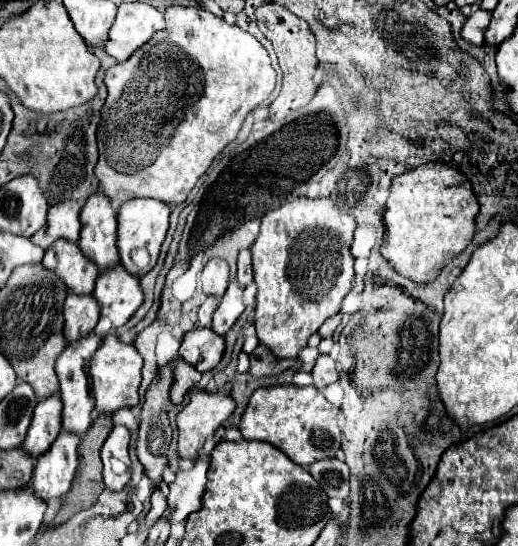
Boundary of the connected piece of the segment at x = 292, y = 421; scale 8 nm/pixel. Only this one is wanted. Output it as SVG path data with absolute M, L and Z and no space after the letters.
M269 386L251 394L247 410L239 422L245 440L263 440L283 450L295 464L309 466L323 458L333 458L341 448L337 426L337 406L333 406L315 386Z

